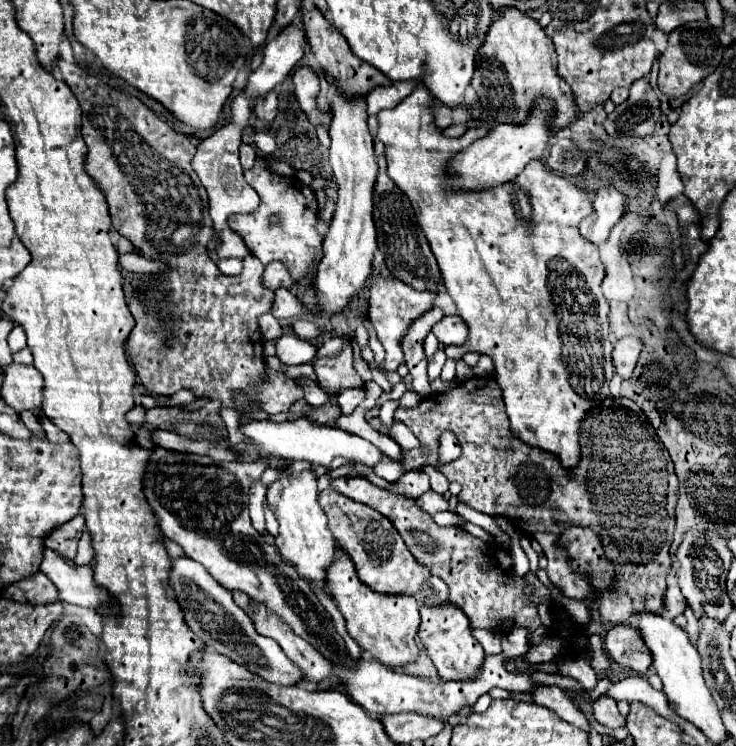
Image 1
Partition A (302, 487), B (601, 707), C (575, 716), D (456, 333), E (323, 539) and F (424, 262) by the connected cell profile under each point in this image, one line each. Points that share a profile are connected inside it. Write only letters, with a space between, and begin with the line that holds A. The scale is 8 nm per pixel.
A E
B
C
D
F

